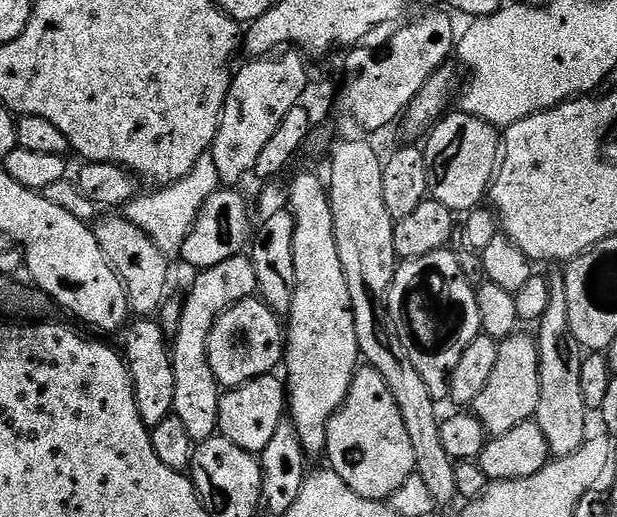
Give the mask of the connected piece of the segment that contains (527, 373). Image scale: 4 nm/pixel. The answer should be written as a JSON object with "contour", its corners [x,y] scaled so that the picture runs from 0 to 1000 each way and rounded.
{"contour":[[[831,646],[807,663],[807,700],[801,700],[801,718],[794,723],[781,762],[768,770],[762,789],[781,816],[793,845],[812,843],[833,824],[864,810],[872,793],[872,747],[875,745],[875,687],[869,660],[861,648]]]}

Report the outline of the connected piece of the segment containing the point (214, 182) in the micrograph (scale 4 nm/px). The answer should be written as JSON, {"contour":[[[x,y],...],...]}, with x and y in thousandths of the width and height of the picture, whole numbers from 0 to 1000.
{"contour":[[[339,298],[314,313],[314,329],[280,356],[267,356],[240,373],[222,375],[216,387],[199,397],[198,416],[224,445],[230,445],[269,491],[290,489],[292,478],[301,468],[314,429],[321,422],[321,406],[340,383],[340,375],[355,371],[360,358],[353,344],[353,321],[347,321],[347,306]]]}

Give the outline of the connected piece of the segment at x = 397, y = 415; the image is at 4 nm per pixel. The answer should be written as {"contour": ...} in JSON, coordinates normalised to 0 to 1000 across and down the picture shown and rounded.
{"contour":[[[595,708],[585,710],[577,721],[577,729],[567,739],[567,754],[561,762],[561,770],[554,778],[554,785],[535,809],[532,818],[532,863],[528,868],[528,884],[535,896],[536,911],[548,917],[548,925],[554,925],[554,932],[561,932],[561,940],[567,940],[567,948],[574,948],[574,956],[580,956],[595,967],[627,969],[629,961],[639,956],[639,948],[645,948],[645,940],[652,940],[652,932],[658,932],[658,925],[665,925],[674,911],[674,896],[671,894],[671,861],[665,855],[665,839],[658,839],[658,824],[652,818],[652,799],[645,795],[645,778],[639,778],[639,762],[632,762],[632,747],[626,747],[619,723],[613,723],[613,716]]]}

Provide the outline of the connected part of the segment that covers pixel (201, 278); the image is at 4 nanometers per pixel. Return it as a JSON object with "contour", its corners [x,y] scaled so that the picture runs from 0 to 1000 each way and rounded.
{"contour":[[[391,491],[379,499],[366,499],[366,507],[353,507],[353,515],[319,524],[318,544],[305,565],[305,574],[295,580],[295,615],[288,623],[288,638],[276,665],[279,683],[279,714],[282,716],[282,785],[279,795],[295,809],[295,824],[308,839],[313,855],[337,851],[352,841],[353,828],[347,818],[347,766],[331,758],[324,743],[305,737],[305,702],[310,696],[332,694],[337,679],[337,648],[350,629],[352,615],[368,596],[394,580],[410,578],[417,571],[417,547],[412,515],[400,493]]]}

